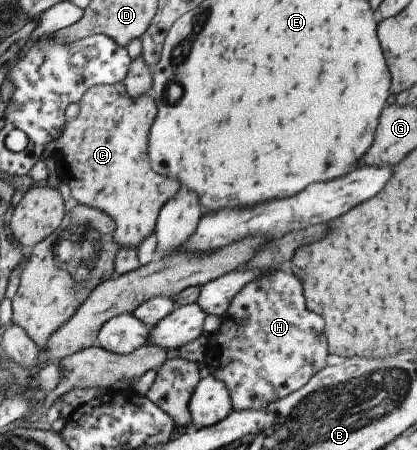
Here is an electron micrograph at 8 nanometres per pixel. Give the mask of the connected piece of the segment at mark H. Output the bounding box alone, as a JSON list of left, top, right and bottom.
[205,267,328,410]

